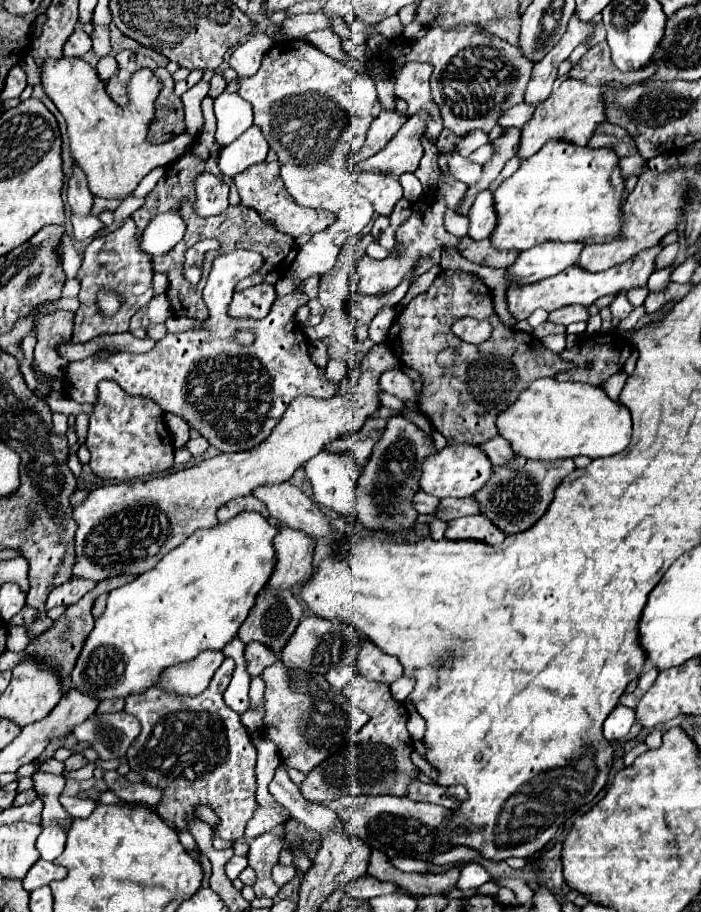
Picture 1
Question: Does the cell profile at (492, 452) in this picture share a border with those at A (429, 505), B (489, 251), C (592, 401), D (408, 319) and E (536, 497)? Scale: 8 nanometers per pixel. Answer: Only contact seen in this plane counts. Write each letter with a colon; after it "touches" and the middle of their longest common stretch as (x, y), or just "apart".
A: apart
B: apart
C: touches (509, 443)
D: touches (489, 439)
E: touches (505, 463)

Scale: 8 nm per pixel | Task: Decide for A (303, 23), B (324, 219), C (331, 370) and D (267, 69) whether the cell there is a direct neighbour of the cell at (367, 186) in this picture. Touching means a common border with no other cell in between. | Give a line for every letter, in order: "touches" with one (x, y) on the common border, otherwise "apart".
A: apart
B: apart
C: apart
D: touches (362, 195)

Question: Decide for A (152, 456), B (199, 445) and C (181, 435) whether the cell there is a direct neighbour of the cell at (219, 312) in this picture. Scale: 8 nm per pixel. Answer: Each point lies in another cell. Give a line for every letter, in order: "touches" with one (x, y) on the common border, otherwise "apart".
A: touches (128, 392)
B: touches (206, 439)
C: touches (180, 416)

